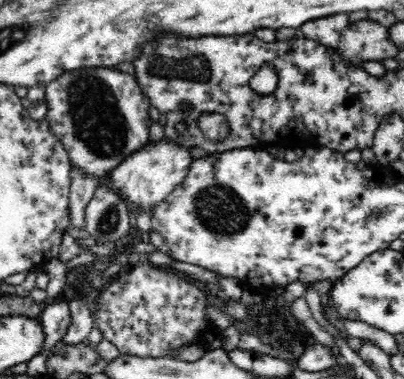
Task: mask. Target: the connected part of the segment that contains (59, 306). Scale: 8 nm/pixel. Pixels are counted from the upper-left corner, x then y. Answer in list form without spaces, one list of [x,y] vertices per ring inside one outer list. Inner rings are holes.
[[[54,301],[44,304],[44,308],[38,318],[43,328],[43,346],[40,355],[49,354],[59,339],[65,335],[71,316],[69,316],[69,304],[65,301]]]

